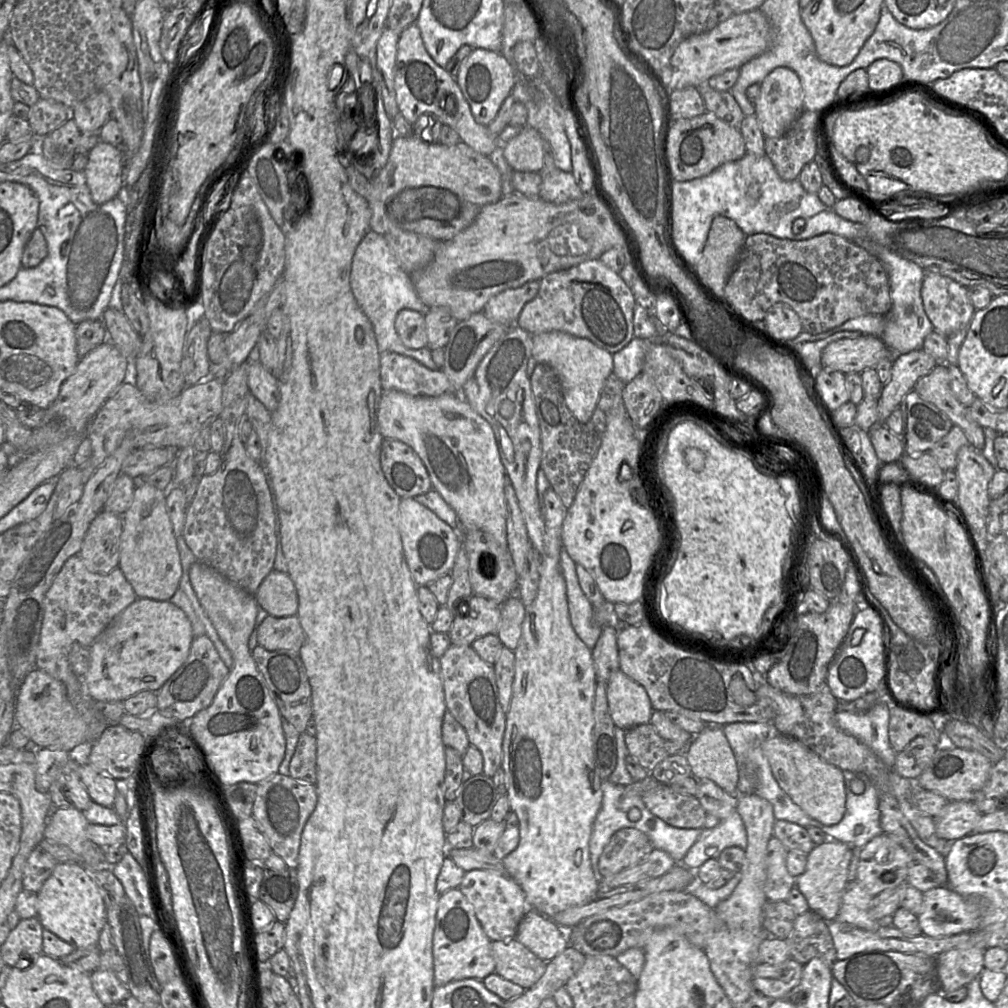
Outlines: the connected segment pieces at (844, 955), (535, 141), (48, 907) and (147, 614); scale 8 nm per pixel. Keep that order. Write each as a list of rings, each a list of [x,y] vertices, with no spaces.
[[[838,920],[828,922],[838,960],[845,960],[856,954],[870,951],[889,951],[890,945],[875,935],[849,923]]]
[[[525,125],[519,133],[503,144],[503,156],[508,165],[516,171],[541,172],[544,167],[543,137],[534,128]]]
[[[57,863],[37,893],[37,918],[44,929],[77,949],[97,946],[107,913],[98,887],[84,868],[76,863]]]
[[[136,599],[110,622],[89,647],[90,667],[82,677],[87,695],[92,700],[110,702],[124,701],[144,690],[157,692],[185,662],[193,639],[194,634],[190,620],[170,600]]]

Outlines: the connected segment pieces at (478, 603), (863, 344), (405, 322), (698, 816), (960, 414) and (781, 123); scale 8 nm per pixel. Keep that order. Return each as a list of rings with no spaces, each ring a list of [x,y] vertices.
[[[472,594],[469,598],[461,599],[468,599],[468,601],[466,601],[468,609],[466,614],[458,614],[454,617],[452,627],[448,633],[451,644],[472,645],[479,637],[487,634],[497,634],[501,617],[501,604],[477,594]]]
[[[861,335],[831,342],[821,354],[821,366],[843,374],[861,373],[875,368],[883,359],[893,359],[893,353],[878,337]]]
[[[402,309],[396,316],[395,329],[407,348],[427,347],[425,314],[411,309]]]
[[[658,785],[646,791],[642,800],[647,809],[670,826],[703,829],[706,811],[692,795],[679,794],[669,785]]]
[[[937,364],[921,377],[913,390],[925,401],[935,405],[953,423],[962,429],[969,444],[981,451],[985,445],[984,428],[971,417],[968,407],[961,404],[950,388],[947,364]]]
[[[777,67],[760,84],[760,95],[753,102],[755,116],[765,138],[782,137],[805,110],[804,92],[798,75],[787,67]]]

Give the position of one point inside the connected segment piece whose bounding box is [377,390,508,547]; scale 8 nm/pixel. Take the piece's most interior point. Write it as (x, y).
(457, 445)

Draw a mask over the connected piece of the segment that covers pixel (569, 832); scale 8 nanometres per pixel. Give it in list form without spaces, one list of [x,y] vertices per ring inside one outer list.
[[[549,487],[543,496],[544,499],[544,548],[541,554],[540,581],[538,592],[534,601],[525,607],[525,618],[522,624],[522,634],[515,654],[515,676],[512,685],[512,698],[510,707],[506,713],[506,728],[504,732],[502,751],[503,758],[501,768],[505,772],[505,782],[507,797],[510,809],[517,815],[519,821],[519,844],[517,848],[502,859],[502,864],[507,870],[508,877],[512,878],[524,891],[527,902],[542,915],[552,918],[557,912],[563,911],[573,906],[579,906],[591,901],[599,892],[599,882],[594,876],[590,852],[589,841],[592,834],[593,823],[601,808],[602,790],[601,779],[596,773],[593,753],[593,705],[596,689],[596,674],[592,658],[592,650],[578,637],[574,631],[568,609],[566,583],[560,567],[560,551],[563,547],[561,540],[562,524],[567,508],[562,503],[560,497],[552,487]]]

